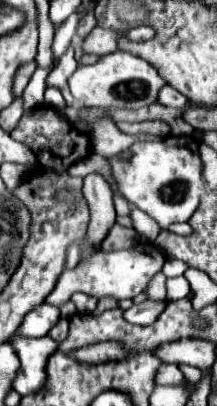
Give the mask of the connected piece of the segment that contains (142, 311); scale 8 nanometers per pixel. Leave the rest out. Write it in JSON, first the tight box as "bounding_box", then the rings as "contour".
{"bounding_box":[123,299,166,325],"contour":[[[147,299],[147,301],[137,303],[131,309],[123,311],[123,318],[131,324],[150,325],[164,311],[166,304],[166,301],[151,301],[151,299]]]}

